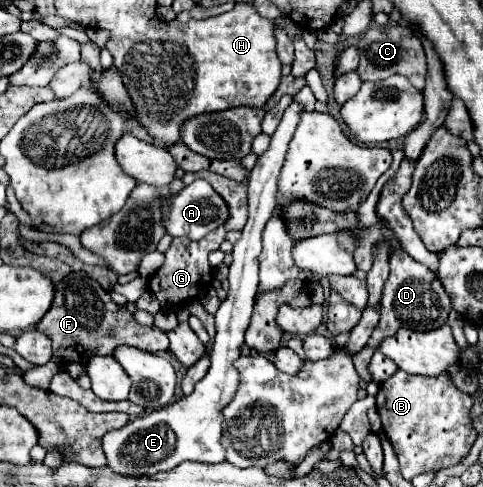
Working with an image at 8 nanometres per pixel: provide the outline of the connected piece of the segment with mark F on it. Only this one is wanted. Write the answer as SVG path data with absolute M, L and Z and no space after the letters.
M73 271L69 277L55 283L53 305L39 321L37 331L45 333L53 341L55 359L65 361L67 365L81 365L81 359L91 355L111 355L119 345L131 345L149 353L161 353L169 349L169 339L161 329L139 325L127 307L115 305L109 293L85 271Z

